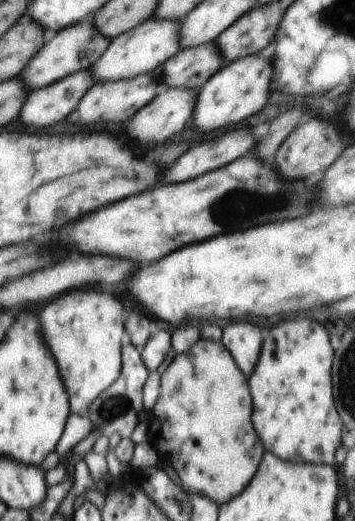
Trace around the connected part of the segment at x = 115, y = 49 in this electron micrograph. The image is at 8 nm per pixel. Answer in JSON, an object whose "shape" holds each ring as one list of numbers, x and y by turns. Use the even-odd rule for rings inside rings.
{"shape":[[154,20,142,22,119,36,116,36,104,50,104,54,88,68,95,83,116,82,136,78,140,74,150,74,156,68,179,52,180,20]]}

